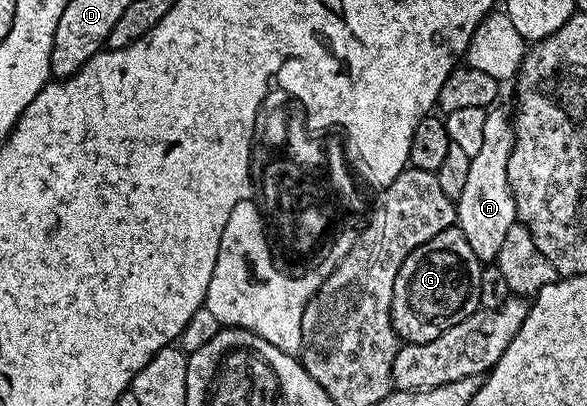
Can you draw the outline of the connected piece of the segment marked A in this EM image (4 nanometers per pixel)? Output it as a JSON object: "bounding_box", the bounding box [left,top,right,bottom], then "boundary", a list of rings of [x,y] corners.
{"bounding_box":[455,106,517,262],"boundary":[[[495,106],[485,118],[482,145],[478,154],[471,156],[465,187],[455,200],[455,219],[465,242],[481,262],[498,261],[505,234],[517,222],[515,195],[509,186],[509,154],[515,145],[515,125],[512,113]]]}

